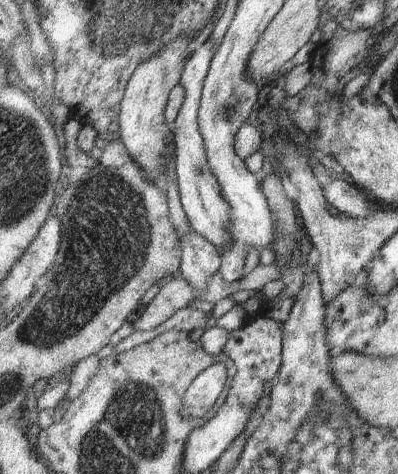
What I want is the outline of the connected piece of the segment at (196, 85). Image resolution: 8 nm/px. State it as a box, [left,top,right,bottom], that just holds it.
[172,39,233,255]

